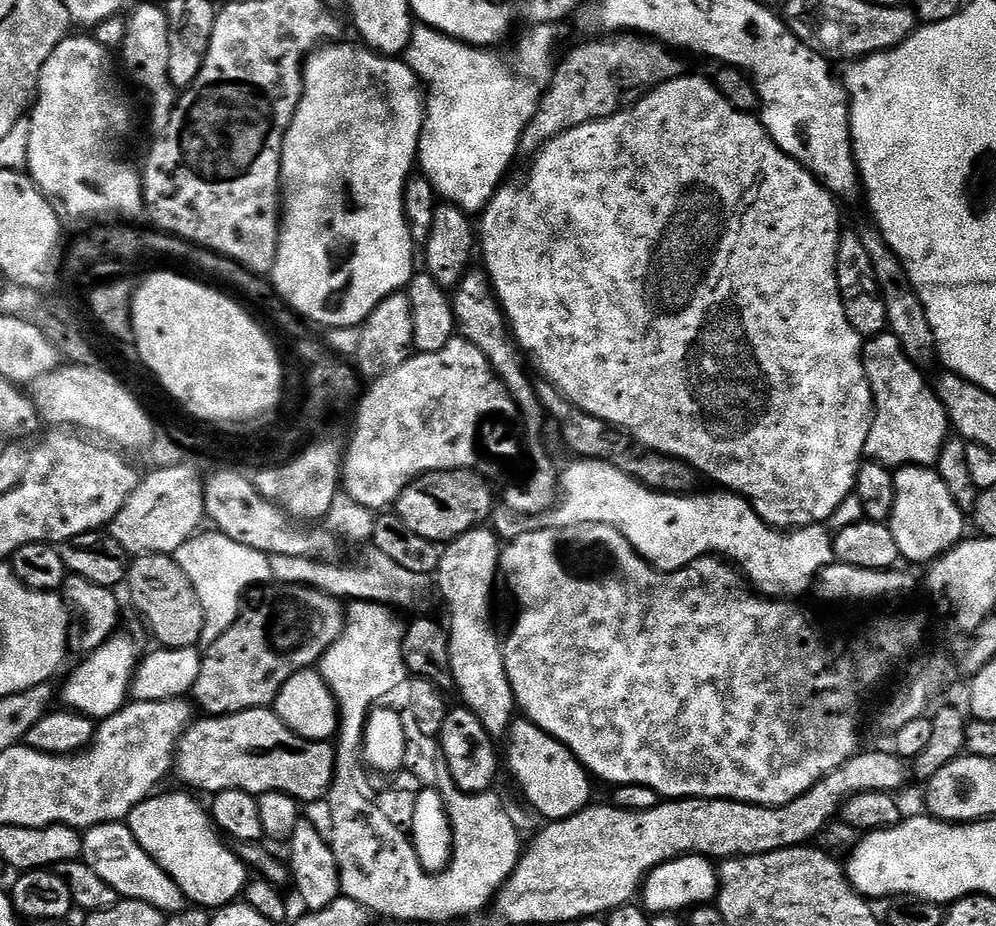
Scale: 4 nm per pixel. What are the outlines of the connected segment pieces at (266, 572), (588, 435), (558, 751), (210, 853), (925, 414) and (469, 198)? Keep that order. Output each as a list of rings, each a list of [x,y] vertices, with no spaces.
[[[215,530],[201,531],[182,542],[174,553],[174,559],[182,570],[186,570],[186,578],[190,578],[202,602],[202,610],[206,614],[204,634],[209,641],[218,639],[236,624],[251,589],[267,585],[273,579],[272,561],[266,553],[250,550],[250,546],[242,546],[242,542],[234,542],[234,538],[226,538],[226,534]]]
[[[541,379],[536,384],[536,393],[540,405],[544,407],[547,419],[549,421],[552,419],[556,423],[556,428],[560,431],[565,446],[573,452],[571,454],[573,457],[606,462],[655,492],[669,492],[671,496],[682,496],[697,491],[698,473],[685,460],[656,452],[642,442],[638,442],[624,429],[616,428],[602,418],[594,418],[594,414],[586,414],[586,410],[574,406],[574,402],[565,398],[549,380]]]
[[[526,718],[513,719],[508,728],[502,756],[508,759],[508,772],[520,787],[524,800],[545,821],[565,820],[589,807],[593,777],[576,760],[576,756],[562,742]]]
[[[184,792],[149,796],[134,806],[126,823],[138,846],[142,846],[142,850],[146,850],[156,865],[178,885],[185,901],[201,908],[219,910],[243,897],[250,883],[250,869],[233,849],[231,852],[227,848],[225,837],[212,823],[209,809],[205,805],[203,808],[195,795]]]
[[[887,330],[873,336],[864,344],[864,369],[872,387],[874,415],[870,434],[866,438],[864,455],[869,461],[882,464],[892,470],[909,466],[932,466],[942,454],[942,446],[950,438],[948,415],[936,396],[935,387],[923,376],[921,369],[902,350],[898,338]]]
[[[534,24],[527,30],[529,32],[522,33],[516,40],[516,53],[509,60],[503,60],[496,50],[473,48],[453,36],[420,26],[413,31],[402,57],[404,63],[416,71],[426,89],[426,115],[418,153],[419,171],[432,183],[441,201],[454,204],[469,214],[483,213],[505,183],[504,175],[516,152],[521,151],[522,134],[556,75],[558,56],[555,52],[561,29],[555,24]]]

